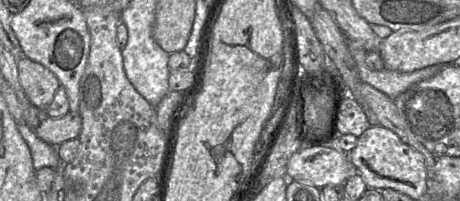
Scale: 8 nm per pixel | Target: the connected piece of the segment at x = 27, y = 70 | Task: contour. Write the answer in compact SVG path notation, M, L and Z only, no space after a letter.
M29 58L17 61L19 82L28 100L40 110L52 102L60 83L46 67Z

